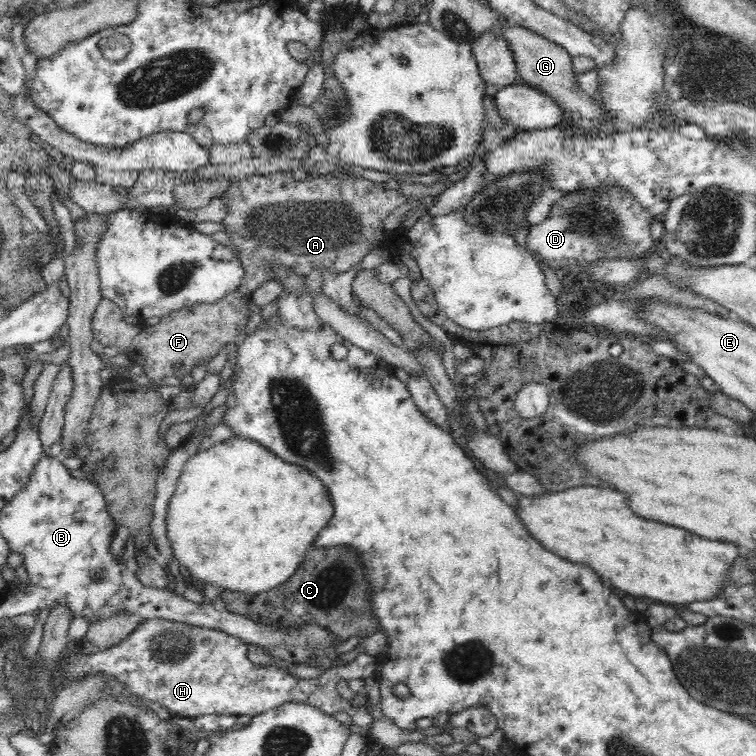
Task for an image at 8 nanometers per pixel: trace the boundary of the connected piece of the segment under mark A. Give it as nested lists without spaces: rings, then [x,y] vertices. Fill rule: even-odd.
[[[292,171],[234,179],[223,199],[227,207],[227,217],[222,221],[224,232],[239,250],[244,267],[240,287],[251,293],[267,280],[274,280],[272,267],[286,267],[294,271],[296,266],[298,275],[308,275],[314,268],[321,267],[336,273],[349,271],[380,243],[387,231],[384,227],[386,216],[406,202],[403,193],[386,188],[383,182],[373,182],[361,176],[356,179],[348,178],[344,173],[336,176],[326,173],[317,177],[308,174],[305,181],[296,181]]]

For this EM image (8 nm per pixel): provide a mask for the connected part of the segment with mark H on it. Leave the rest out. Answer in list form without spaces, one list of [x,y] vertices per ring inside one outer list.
[[[146,619],[128,634],[120,644],[106,648],[95,653],[84,653],[82,645],[78,650],[70,653],[63,660],[61,669],[57,675],[64,680],[72,680],[78,676],[84,676],[88,672],[100,671],[104,674],[115,676],[118,682],[124,682],[129,686],[132,694],[142,698],[158,702],[160,706],[167,708],[171,717],[184,717],[194,719],[208,714],[249,714],[252,717],[266,712],[268,709],[279,707],[285,702],[304,703],[322,709],[325,713],[333,715],[335,712],[347,712],[355,724],[368,731],[372,728],[374,718],[366,706],[354,707],[349,700],[342,698],[336,691],[336,684],[342,680],[362,678],[363,680],[378,670],[376,657],[366,653],[360,653],[347,665],[332,666],[316,678],[300,679],[289,672],[280,670],[277,666],[258,666],[247,655],[247,644],[236,636],[216,629],[193,626],[188,623],[166,621],[165,619]]]

